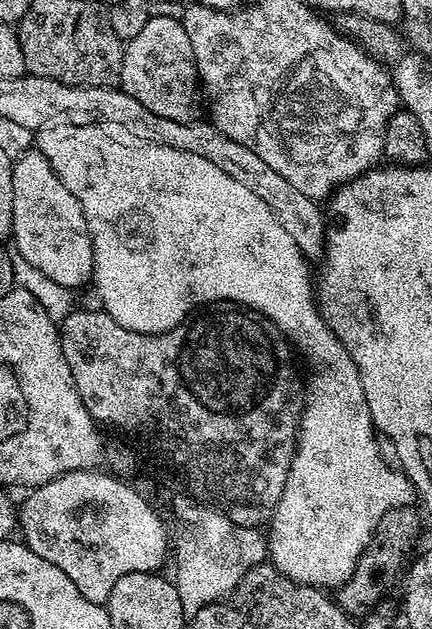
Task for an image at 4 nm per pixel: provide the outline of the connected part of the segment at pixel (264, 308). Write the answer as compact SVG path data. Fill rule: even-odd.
M68 125L65 129L48 127L39 134L38 148L41 155L46 158L54 167L54 171L62 179L68 190L78 199L78 203L84 208L84 218L88 224L88 234L92 240L92 276L91 280L96 281L96 293L100 296L99 304L103 312L109 313L122 327L142 334L163 335L169 329L176 328L185 320L191 309L198 305L210 301L238 301L252 310L255 314L265 313L278 328L283 336L287 338L289 344L296 348L312 364L312 393L310 389L310 400L305 404L301 414L300 428L298 430L298 444L296 454L292 460L292 466L286 479L286 487L278 499L276 508L270 514L272 526L266 529L268 538L268 556L271 564L280 569L291 581L298 582L299 585L309 585L321 591L336 591L340 586L347 585L356 574L356 567L360 564L360 556L367 551L372 543L372 538L376 535L378 523L397 504L396 496L400 493L400 488L406 485L405 478L401 476L395 468L384 462L384 457L380 454L380 445L376 442L378 430L372 421L370 407L366 403L366 391L362 385L362 375L360 368L354 363L350 351L339 339L336 338L332 329L324 321L324 316L320 314L317 294L314 292L314 277L308 274L309 262L300 253L294 239L290 239L290 234L282 227L282 223L275 217L274 211L250 191L250 187L243 185L238 179L231 177L222 167L210 163L210 159L202 159L202 155L190 155L186 151L178 151L174 147L165 145L153 145L151 143L131 143L127 145L124 141L115 141L108 133L103 133L100 129L95 129L92 125Z

